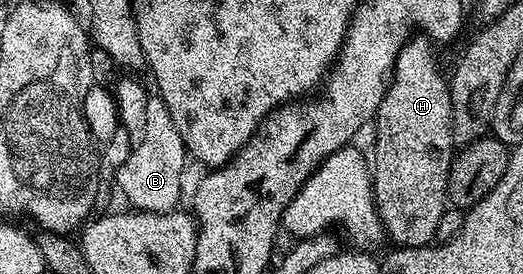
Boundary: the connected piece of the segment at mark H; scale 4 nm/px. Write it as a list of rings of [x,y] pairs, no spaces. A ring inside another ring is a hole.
[[[415,34],[408,40],[407,44],[397,54],[395,72],[391,76],[391,82],[387,86],[387,93],[381,102],[379,111],[373,121],[375,127],[375,160],[373,156],[373,199],[377,209],[377,218],[383,222],[383,228],[391,235],[392,245],[400,248],[425,248],[435,240],[437,234],[437,222],[441,222],[441,214],[449,207],[449,197],[447,194],[447,183],[449,182],[449,170],[453,159],[453,145],[451,143],[451,85],[448,77],[443,76],[439,69],[439,60],[435,57],[435,48],[432,41],[426,35]]]

